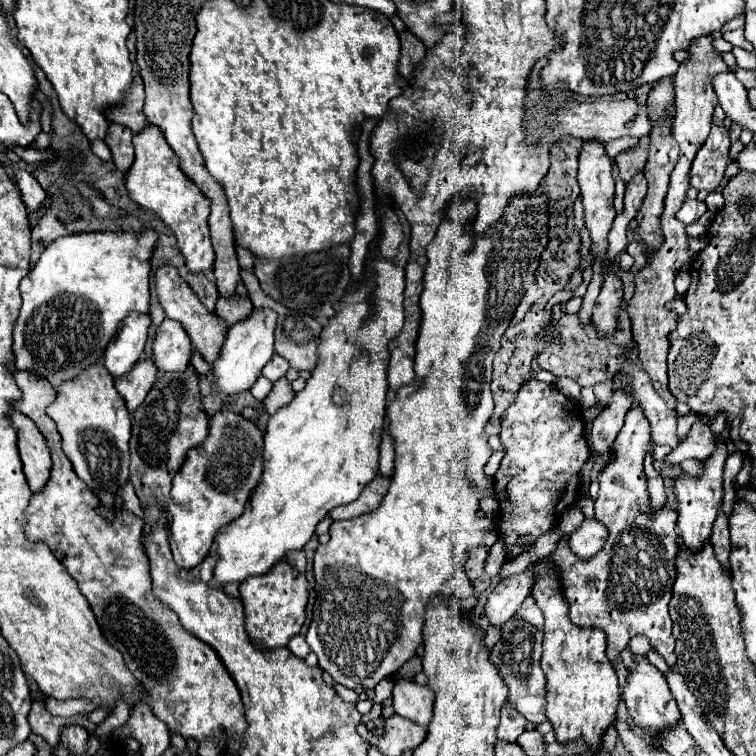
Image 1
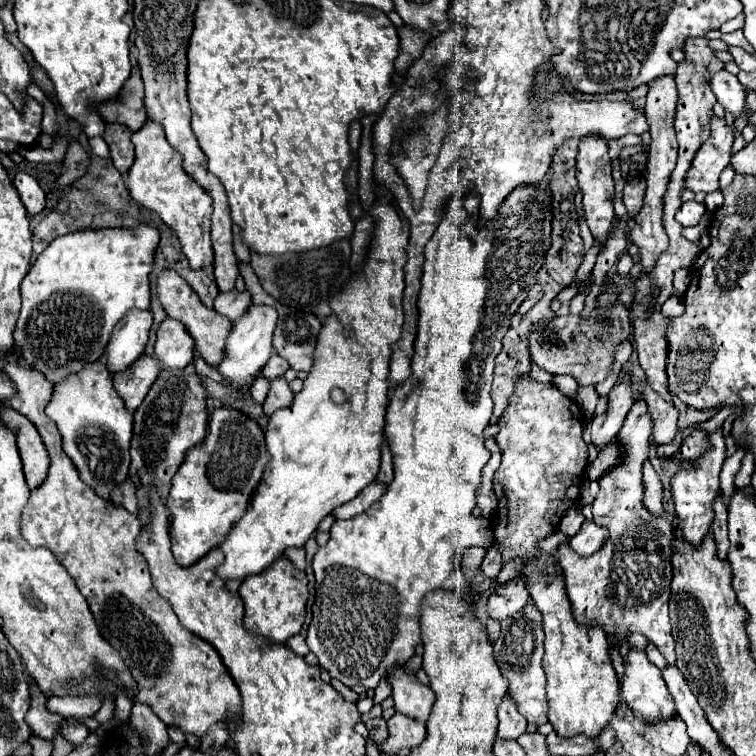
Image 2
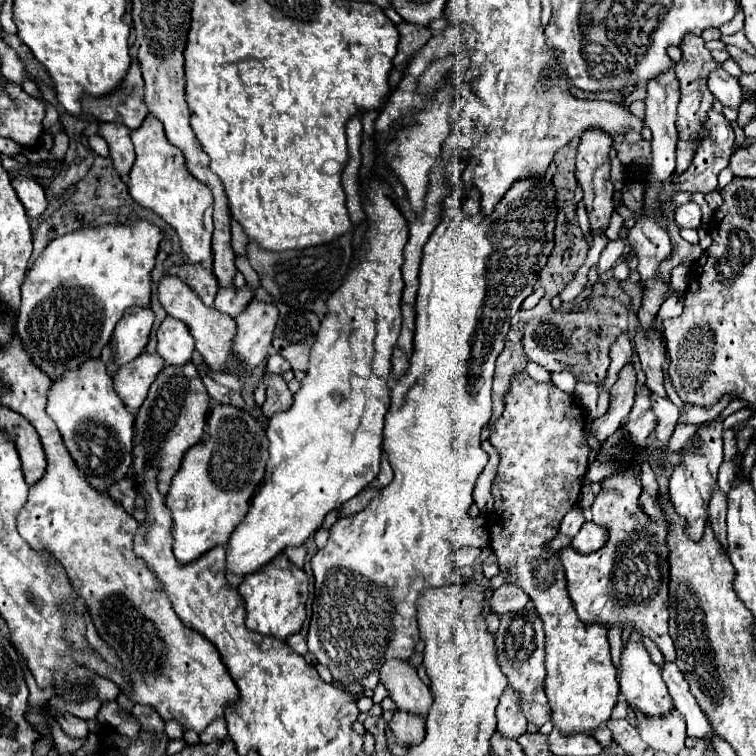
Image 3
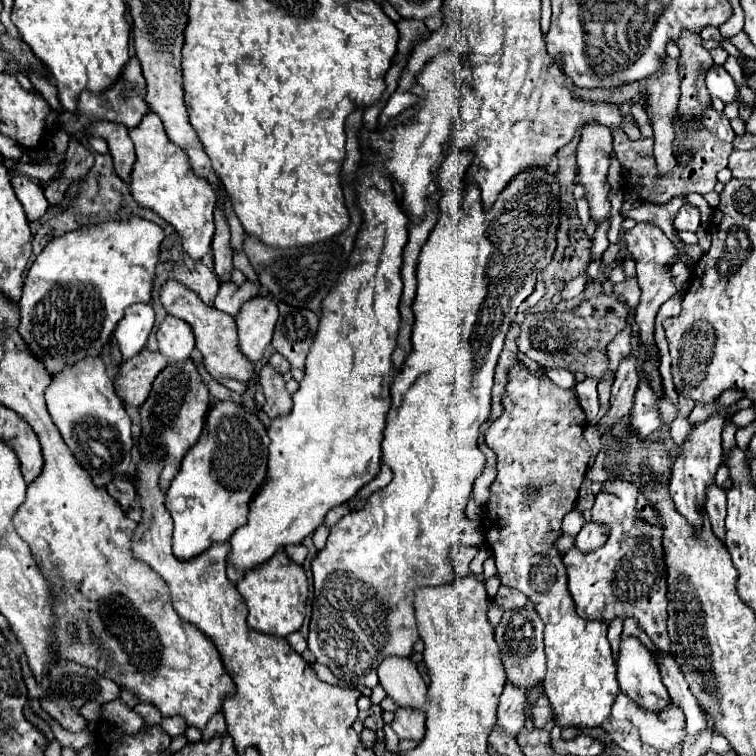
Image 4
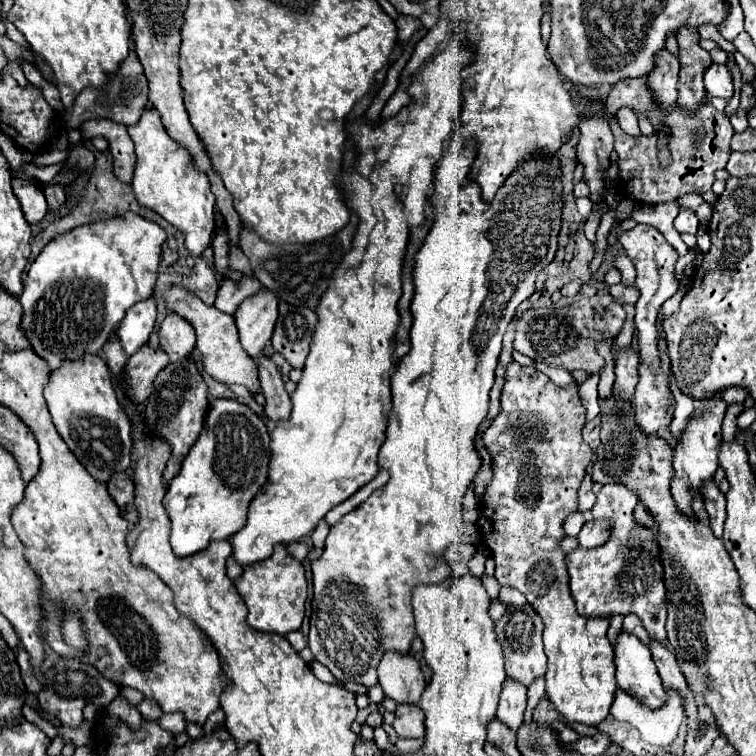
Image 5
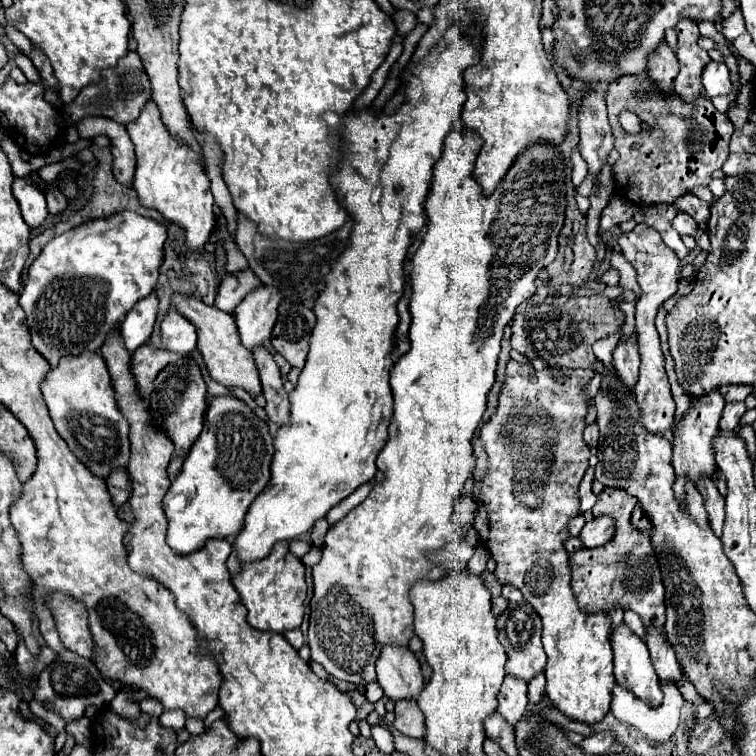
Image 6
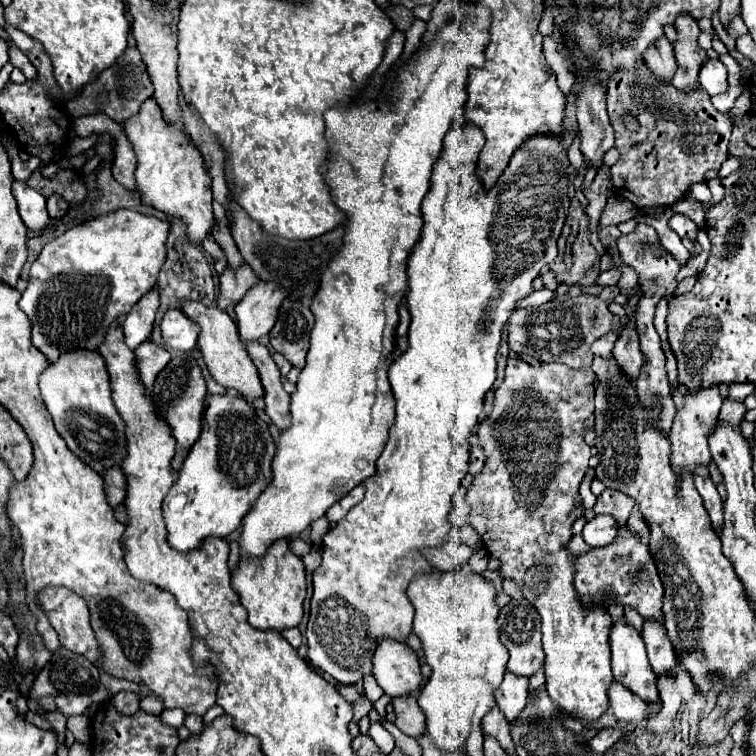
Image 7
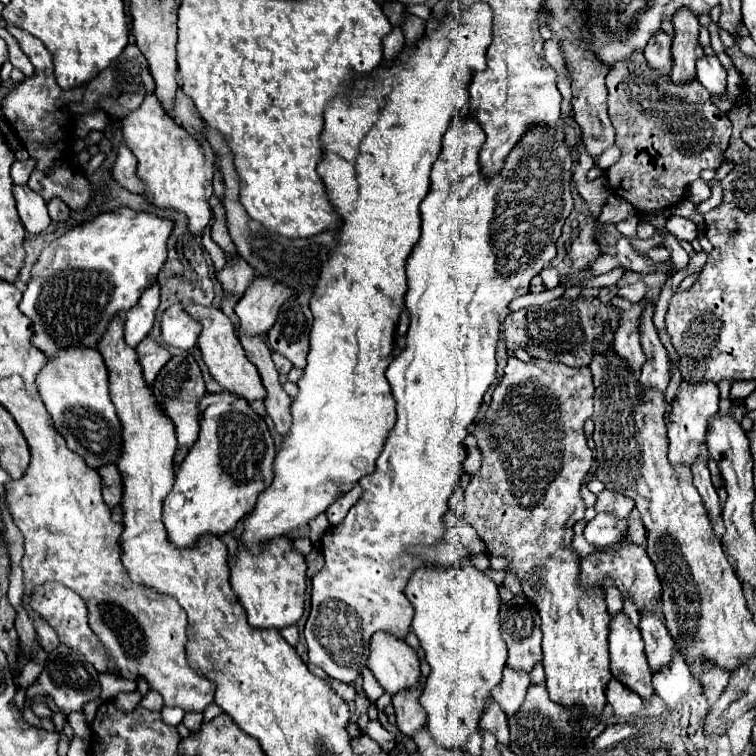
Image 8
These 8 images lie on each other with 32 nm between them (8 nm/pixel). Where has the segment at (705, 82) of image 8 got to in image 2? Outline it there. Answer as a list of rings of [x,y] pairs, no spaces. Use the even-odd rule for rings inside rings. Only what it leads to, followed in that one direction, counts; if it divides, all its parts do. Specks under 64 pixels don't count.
[[[726,70],[716,72],[714,76],[710,76],[710,88],[712,88],[716,100],[724,106],[724,110],[734,112],[736,116],[740,116],[744,112],[742,108],[746,102],[746,90],[738,82],[736,76],[732,76]]]

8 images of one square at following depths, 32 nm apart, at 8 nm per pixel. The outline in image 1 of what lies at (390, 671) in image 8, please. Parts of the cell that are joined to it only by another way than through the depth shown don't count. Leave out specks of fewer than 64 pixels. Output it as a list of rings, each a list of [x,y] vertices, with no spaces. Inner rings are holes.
[[[400,678],[394,680],[394,710],[396,714],[420,724],[428,726],[432,720],[432,702],[434,702],[434,692],[428,686],[420,686],[412,680]]]

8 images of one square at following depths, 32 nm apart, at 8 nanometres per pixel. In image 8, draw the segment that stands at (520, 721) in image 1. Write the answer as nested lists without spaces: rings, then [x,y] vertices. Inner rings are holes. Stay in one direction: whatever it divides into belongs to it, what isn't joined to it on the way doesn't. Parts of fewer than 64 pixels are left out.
[[[506,666],[502,682],[490,694],[502,706],[502,710],[508,716],[512,716],[522,706],[528,686],[530,686],[530,676],[526,672],[512,672],[512,668]]]

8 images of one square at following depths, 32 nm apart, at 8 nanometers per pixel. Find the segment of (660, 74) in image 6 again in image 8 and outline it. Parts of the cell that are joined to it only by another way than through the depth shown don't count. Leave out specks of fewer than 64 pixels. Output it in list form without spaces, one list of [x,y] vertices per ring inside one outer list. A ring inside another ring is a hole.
[[[660,30],[658,36],[652,36],[646,44],[646,50],[644,50],[644,56],[646,60],[650,62],[652,68],[658,68],[666,74],[672,72],[672,58],[670,58],[670,44],[672,44],[672,38]]]

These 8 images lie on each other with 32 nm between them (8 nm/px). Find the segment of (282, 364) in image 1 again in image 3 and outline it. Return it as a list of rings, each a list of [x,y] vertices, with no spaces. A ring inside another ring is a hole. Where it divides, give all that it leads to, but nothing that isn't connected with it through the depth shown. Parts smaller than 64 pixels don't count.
[[[272,354],[270,358],[268,358],[268,366],[266,366],[270,372],[274,372],[274,374],[284,374],[286,370],[290,370],[290,364],[280,356],[280,354]]]

